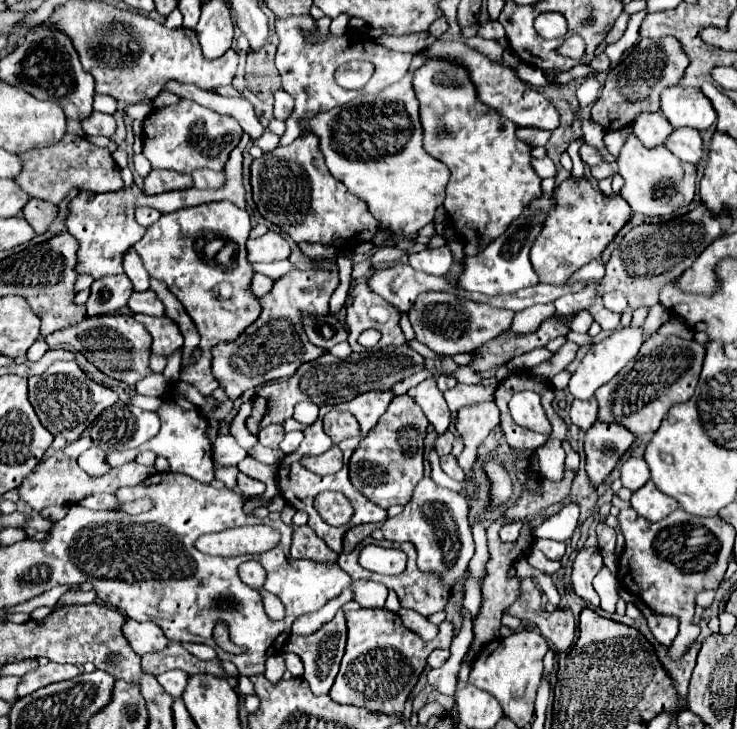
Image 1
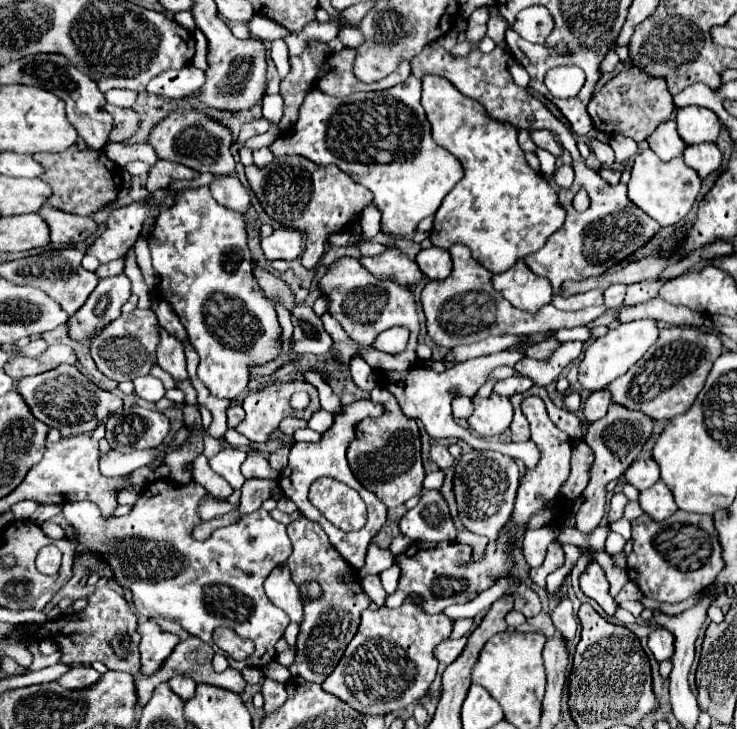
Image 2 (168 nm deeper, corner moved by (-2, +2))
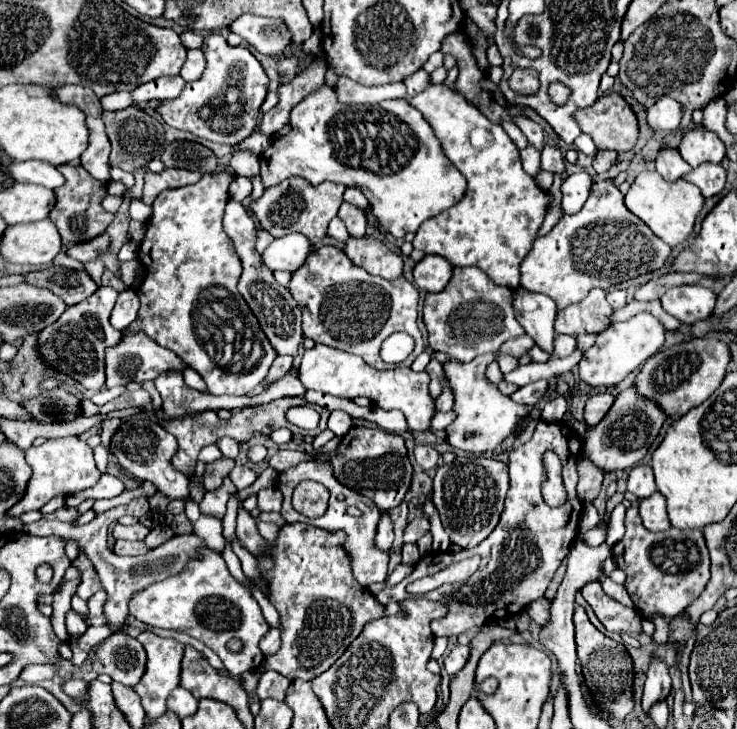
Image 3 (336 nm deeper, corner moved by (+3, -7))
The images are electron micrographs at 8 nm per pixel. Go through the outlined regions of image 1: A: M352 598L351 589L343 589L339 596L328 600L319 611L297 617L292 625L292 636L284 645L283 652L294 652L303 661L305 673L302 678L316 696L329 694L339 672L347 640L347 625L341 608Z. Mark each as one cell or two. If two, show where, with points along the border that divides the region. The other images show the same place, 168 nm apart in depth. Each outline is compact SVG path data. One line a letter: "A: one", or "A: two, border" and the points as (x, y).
A: two, border (340, 609), (330, 620), (309, 635), (296, 634), (292, 636)

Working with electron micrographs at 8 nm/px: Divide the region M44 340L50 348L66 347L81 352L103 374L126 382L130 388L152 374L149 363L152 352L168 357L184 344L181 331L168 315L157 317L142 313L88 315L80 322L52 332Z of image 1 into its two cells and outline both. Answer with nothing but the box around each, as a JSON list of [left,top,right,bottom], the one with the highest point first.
[[44,313,152,388],[132,313,184,356]]

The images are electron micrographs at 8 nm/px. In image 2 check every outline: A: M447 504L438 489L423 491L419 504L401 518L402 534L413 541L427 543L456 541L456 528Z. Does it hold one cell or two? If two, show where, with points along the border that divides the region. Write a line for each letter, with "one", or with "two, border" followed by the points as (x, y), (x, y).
A: one

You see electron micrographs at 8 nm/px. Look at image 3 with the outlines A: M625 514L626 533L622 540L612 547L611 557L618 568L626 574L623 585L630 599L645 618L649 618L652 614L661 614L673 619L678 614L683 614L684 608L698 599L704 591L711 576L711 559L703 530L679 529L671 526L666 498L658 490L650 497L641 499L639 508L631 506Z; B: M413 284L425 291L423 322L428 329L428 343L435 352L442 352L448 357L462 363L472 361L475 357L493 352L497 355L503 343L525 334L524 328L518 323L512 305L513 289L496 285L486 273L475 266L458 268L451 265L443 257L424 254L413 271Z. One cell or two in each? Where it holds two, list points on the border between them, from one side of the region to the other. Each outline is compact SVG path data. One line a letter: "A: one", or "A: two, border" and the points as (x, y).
A: two, border (639, 508), (638, 513), (641, 522), (649, 530), (662, 531), (670, 526)
B: two, border (453, 266), (452, 275), (444, 288), (438, 291), (426, 292)

